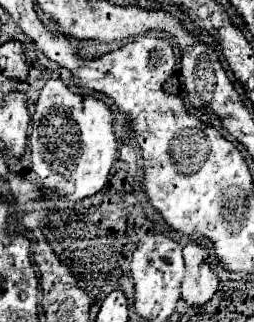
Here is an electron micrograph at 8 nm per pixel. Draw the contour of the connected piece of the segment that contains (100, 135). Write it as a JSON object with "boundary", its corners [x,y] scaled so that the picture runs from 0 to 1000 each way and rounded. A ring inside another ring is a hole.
{"boundary":[[[197,245],[157,283],[118,394],[118,531],[157,568],[268,624],[323,624],[378,606],[425,556],[465,457],[441,401],[441,351],[370,301],[315,301],[236,245]]]}

